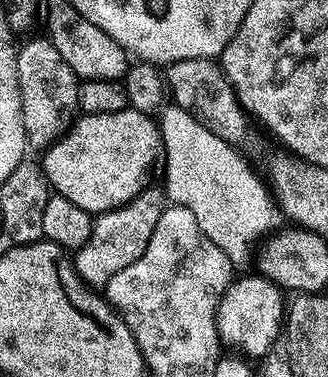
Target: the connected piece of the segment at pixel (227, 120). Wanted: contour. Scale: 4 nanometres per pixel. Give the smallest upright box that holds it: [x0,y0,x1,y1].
[164,57,251,147]

